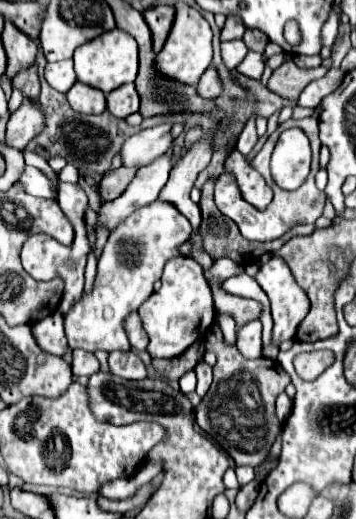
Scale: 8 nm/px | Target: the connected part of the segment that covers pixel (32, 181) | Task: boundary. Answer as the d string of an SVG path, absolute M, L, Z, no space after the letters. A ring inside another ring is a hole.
M25 165L25 171L19 177L19 183L23 185L23 189L29 195L35 195L35 197L53 197L53 189L51 189L49 179L37 167Z

